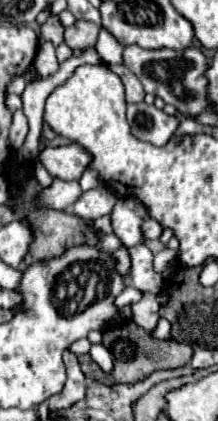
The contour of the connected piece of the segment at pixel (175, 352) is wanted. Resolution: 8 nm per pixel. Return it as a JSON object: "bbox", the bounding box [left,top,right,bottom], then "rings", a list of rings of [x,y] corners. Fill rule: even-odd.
{"bbox":[78,322,194,386],"rings":[[[132,322],[124,324],[118,330],[106,330],[102,344],[106,348],[110,348],[110,352],[114,356],[114,370],[112,370],[112,374],[104,374],[90,360],[88,354],[78,356],[78,360],[80,360],[80,366],[82,366],[82,370],[84,370],[84,374],[88,378],[94,378],[94,380],[98,380],[98,382],[102,382],[106,386],[112,386],[112,384],[132,384],[132,382],[144,380],[154,370],[168,370],[168,368],[186,366],[190,362],[190,358],[192,358],[192,352],[194,352],[190,344],[180,344],[180,342],[174,342],[174,340],[152,338],[148,332],[144,332],[144,328],[140,328],[140,326],[132,324]]]}

